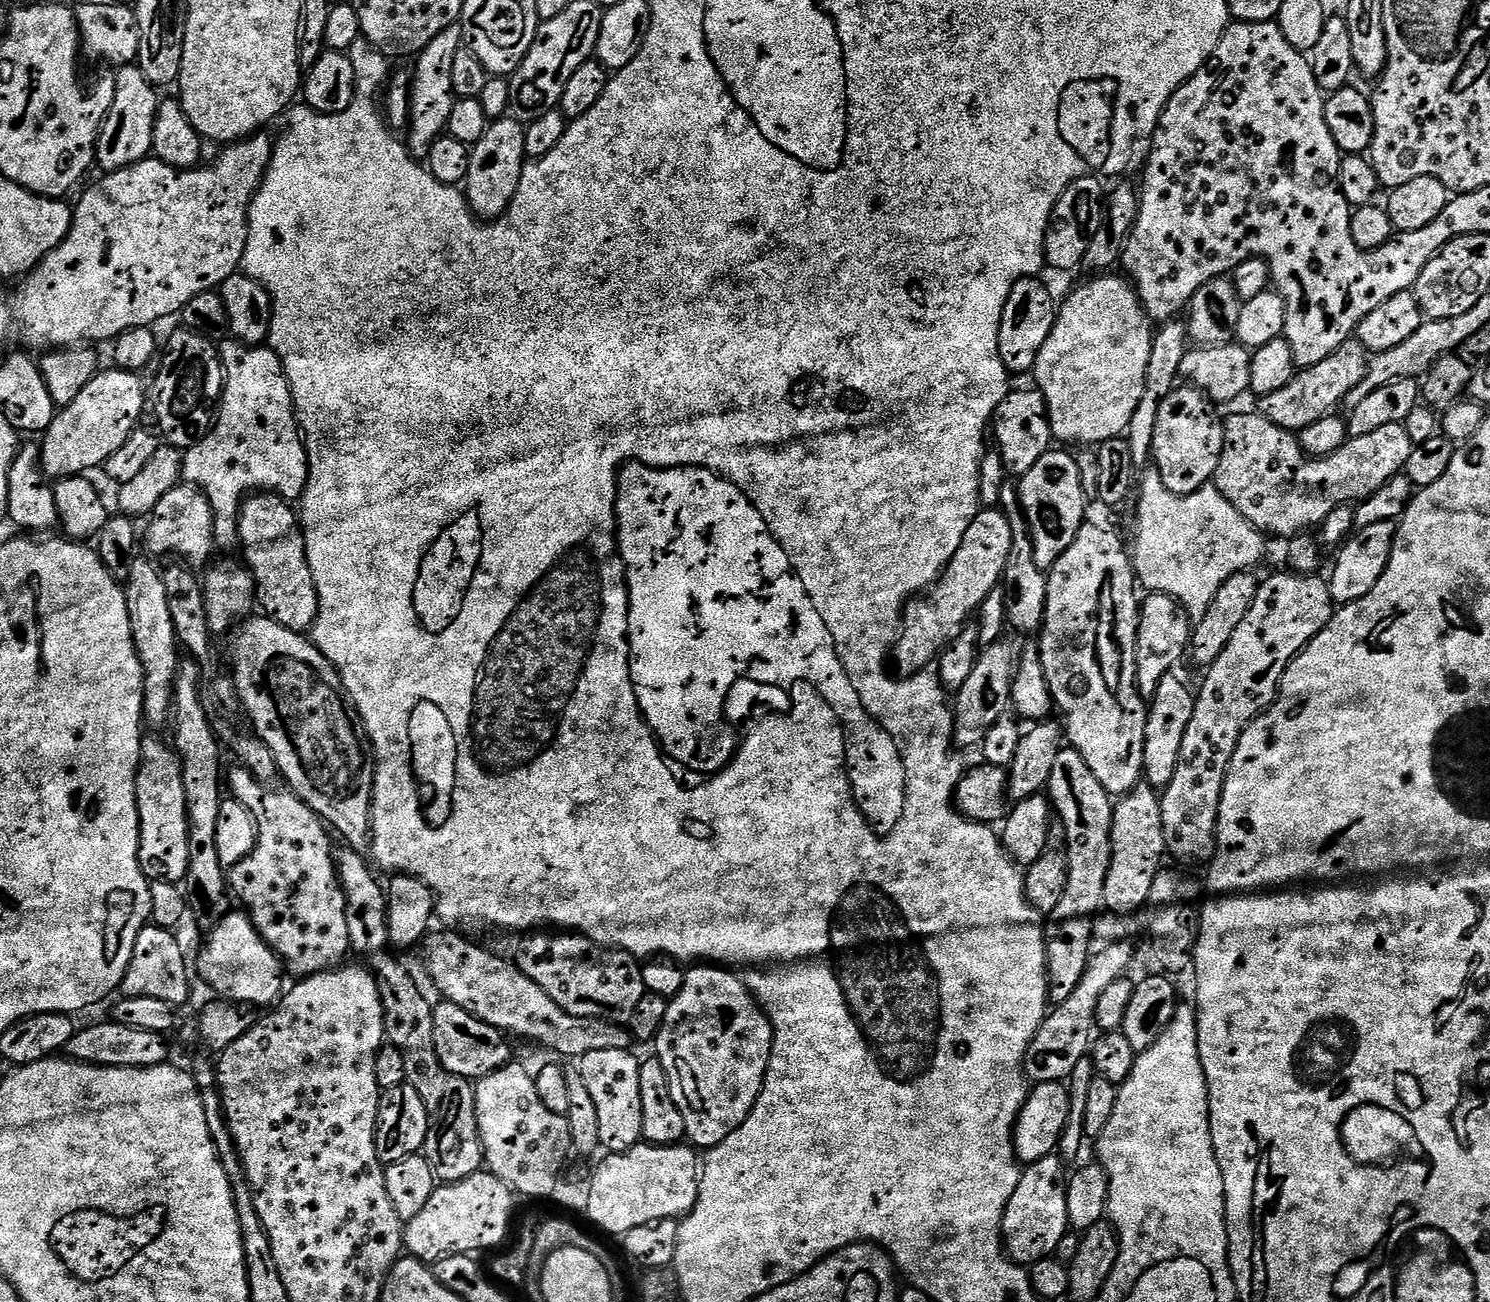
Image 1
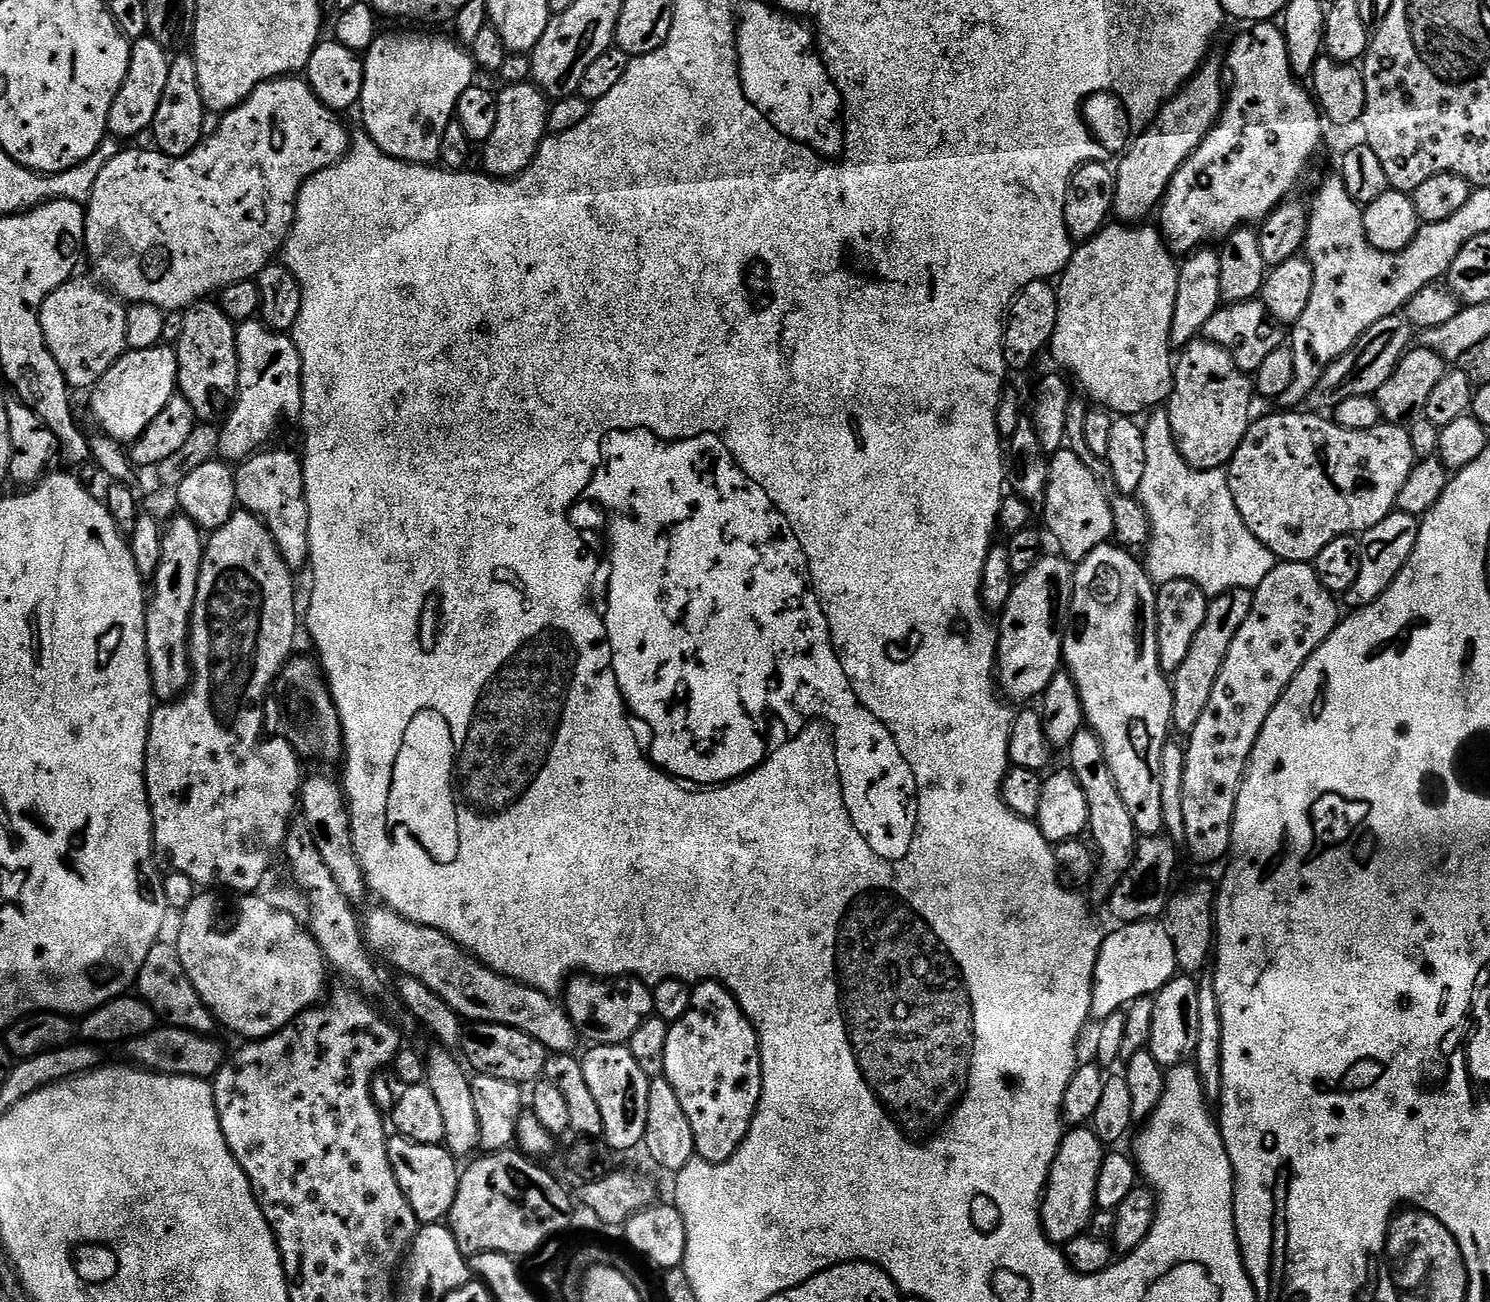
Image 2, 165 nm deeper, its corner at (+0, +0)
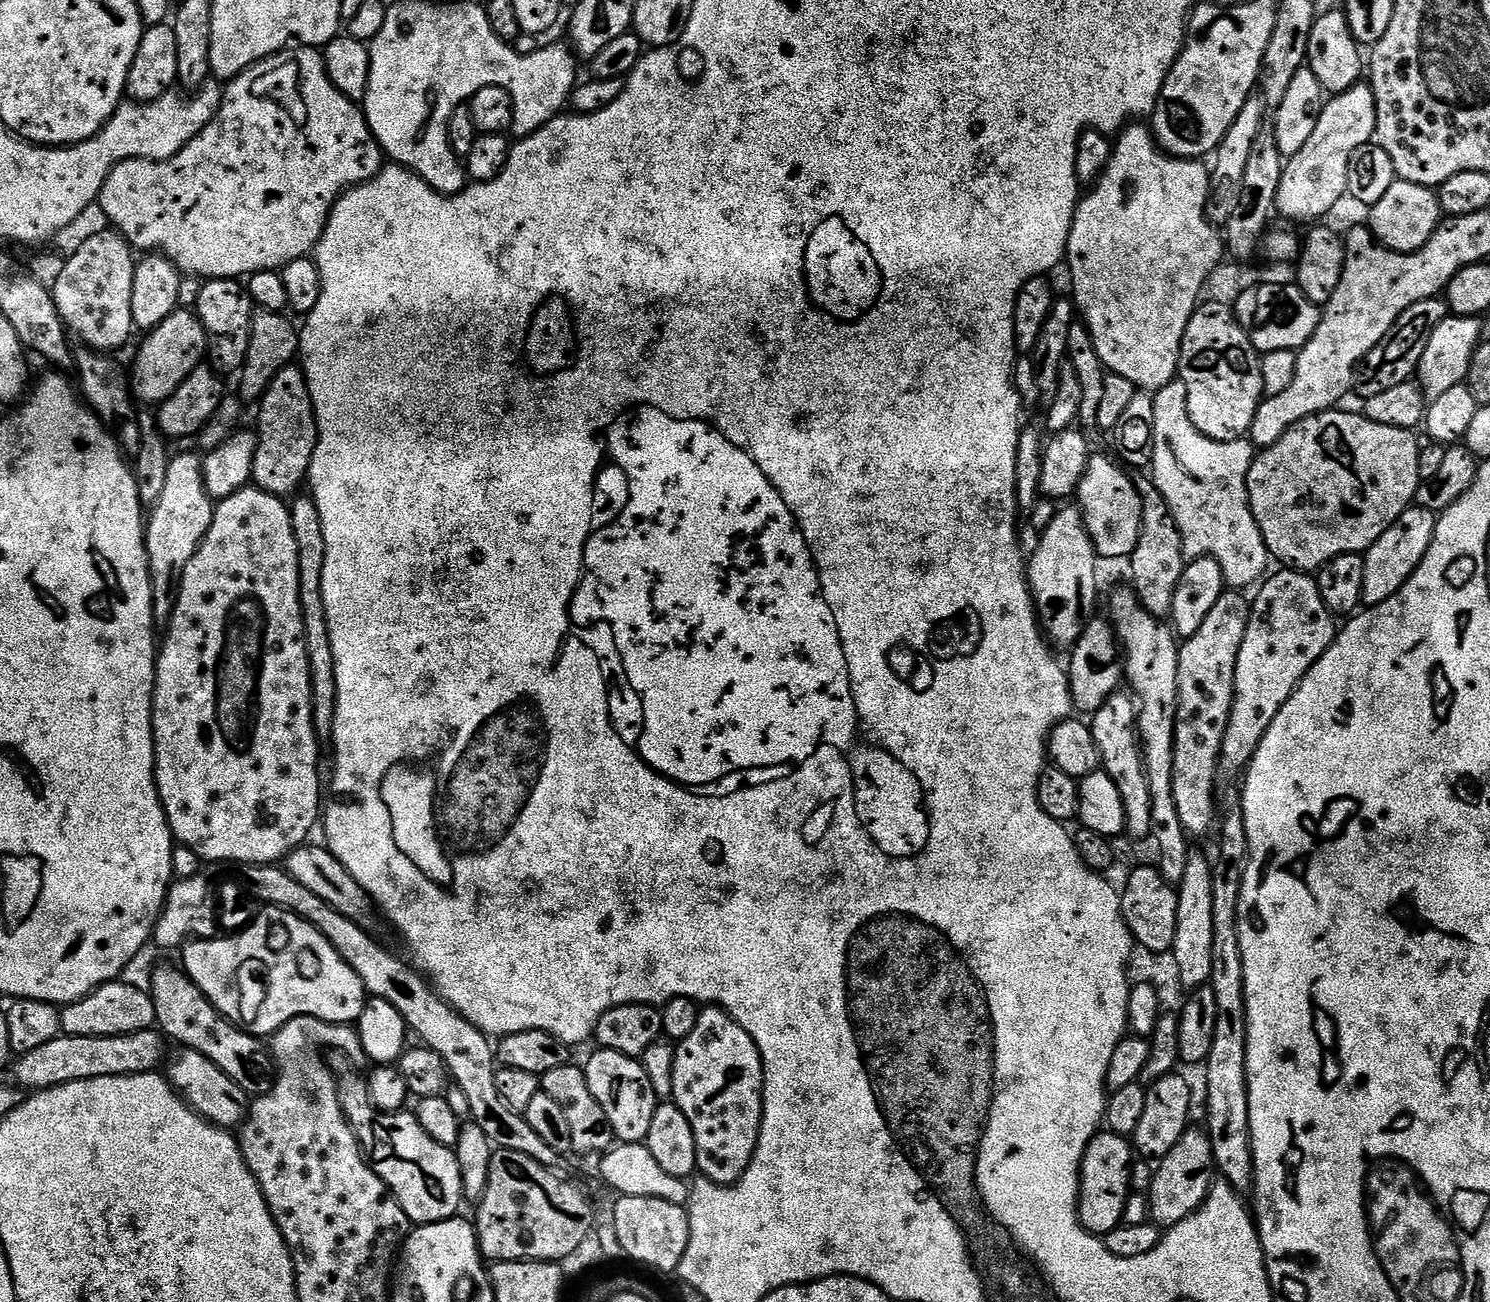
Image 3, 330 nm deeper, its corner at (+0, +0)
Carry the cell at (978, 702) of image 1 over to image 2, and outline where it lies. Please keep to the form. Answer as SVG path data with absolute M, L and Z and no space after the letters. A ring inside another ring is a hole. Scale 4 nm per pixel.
M1045 555L1030 574L1017 579L1014 590L1010 594L1010 602L1006 602L1003 612L998 616L1000 645L996 647L996 667L998 669L998 688L1009 701L1032 700L1043 697L1050 682L1061 671L1064 658L1064 632L1060 623L1065 623L1072 607L1074 594L1074 568L1063 556Z

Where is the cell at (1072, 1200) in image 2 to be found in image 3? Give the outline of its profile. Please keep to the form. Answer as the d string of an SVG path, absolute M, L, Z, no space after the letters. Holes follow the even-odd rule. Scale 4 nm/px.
M1101 1130L1086 1146L1080 1163L1080 1190L1076 1202L1076 1213L1080 1216L1080 1225L1093 1236L1103 1238L1107 1232L1114 1230L1122 1223L1126 1210L1126 1198L1133 1191L1133 1163L1134 1148L1127 1136Z

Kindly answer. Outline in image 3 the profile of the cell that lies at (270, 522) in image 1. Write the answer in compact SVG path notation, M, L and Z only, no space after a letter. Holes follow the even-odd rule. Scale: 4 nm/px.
M289 366L278 370L260 397L258 407L260 417L254 425L256 449L251 483L281 498L295 497L307 481L310 462L314 458L314 446L320 433L303 367Z

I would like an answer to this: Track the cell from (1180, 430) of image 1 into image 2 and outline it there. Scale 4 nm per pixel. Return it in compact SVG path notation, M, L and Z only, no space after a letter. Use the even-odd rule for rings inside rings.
M1197 338L1182 349L1174 364L1172 394L1166 401L1166 411L1170 418L1172 437L1176 440L1176 449L1182 454L1182 458L1186 458L1190 467L1201 468L1205 472L1211 468L1223 469L1232 461L1233 454L1248 432L1248 425L1254 419L1252 400L1254 401L1254 384L1249 373L1243 372L1236 365L1235 358L1222 346Z

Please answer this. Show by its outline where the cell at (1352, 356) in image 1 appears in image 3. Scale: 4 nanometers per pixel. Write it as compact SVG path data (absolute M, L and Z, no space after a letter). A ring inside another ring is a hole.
M1443 299L1414 302L1414 306L1410 306L1410 310L1403 312L1398 322L1390 326L1386 338L1382 338L1382 342L1378 342L1378 346L1374 346L1374 350L1370 350L1370 354L1366 354L1366 358L1360 361L1354 377L1355 395L1367 398L1382 394L1382 390L1409 383L1415 377L1416 368L1426 351L1426 342L1430 342L1430 334L1434 334L1440 321L1446 319L1449 314L1450 309Z

